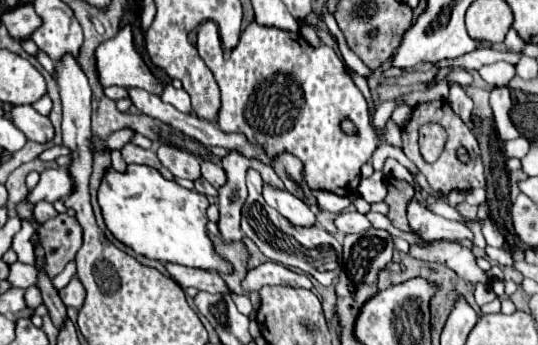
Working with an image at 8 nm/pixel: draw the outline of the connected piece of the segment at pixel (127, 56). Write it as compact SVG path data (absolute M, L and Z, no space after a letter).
M125 25L117 37L101 43L97 47L97 71L103 87L139 87L153 95L163 93L163 85L155 75L147 69L141 55L133 47L131 25Z

